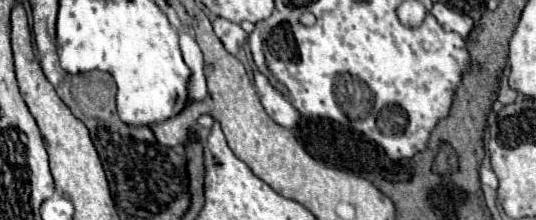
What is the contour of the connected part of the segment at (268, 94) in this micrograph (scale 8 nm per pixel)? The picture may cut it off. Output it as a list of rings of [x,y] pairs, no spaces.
[[[259,71],[255,73],[255,87],[257,87],[257,93],[261,97],[261,103],[263,103],[265,111],[267,111],[267,115],[277,125],[287,127],[287,129],[293,129],[297,125],[299,113],[293,109],[293,105],[277,89],[271,87],[271,83]]]

